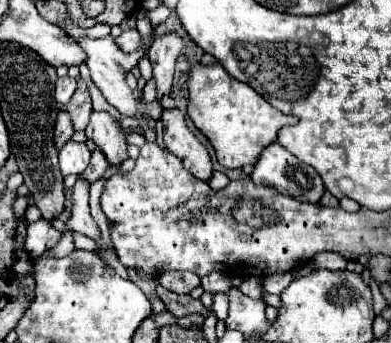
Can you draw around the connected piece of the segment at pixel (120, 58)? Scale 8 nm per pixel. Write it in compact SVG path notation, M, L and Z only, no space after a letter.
M81 36L77 38L77 44L83 48L83 52L87 54L87 60L85 64L89 66L91 70L91 78L93 82L97 84L97 88L101 90L101 94L105 96L105 100L115 106L123 116L135 116L135 114L147 114L151 118L161 118L161 112L163 108L157 104L157 102L151 102L151 104L145 104L141 102L141 94L137 90L137 80L135 76L131 74L131 68L139 62L141 58L141 52L133 52L133 54L123 54L113 36L103 36L103 38L89 38L89 36Z

